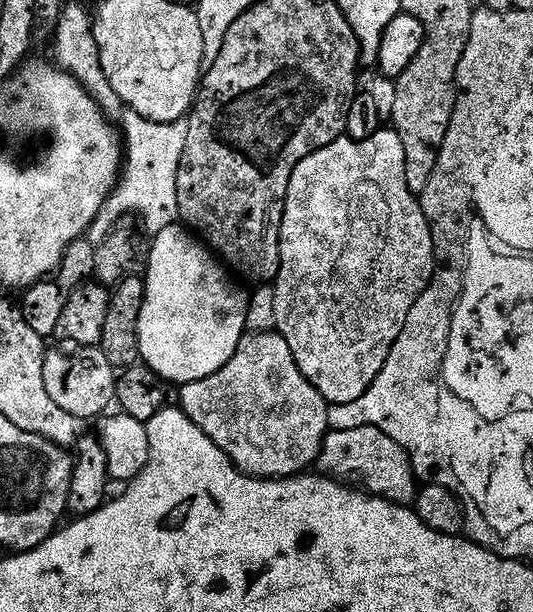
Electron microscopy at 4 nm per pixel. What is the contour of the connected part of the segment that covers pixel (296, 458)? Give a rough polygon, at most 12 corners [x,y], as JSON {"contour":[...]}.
{"contour":[[273,330],[185,384],[180,410],[243,475],[317,464],[326,398]]}

